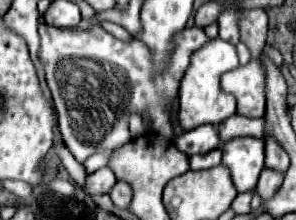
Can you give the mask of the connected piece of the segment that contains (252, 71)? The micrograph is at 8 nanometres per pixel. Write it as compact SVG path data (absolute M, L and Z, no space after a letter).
M261 59L229 71L221 79L221 87L235 95L237 113L245 117L265 117L265 67Z

